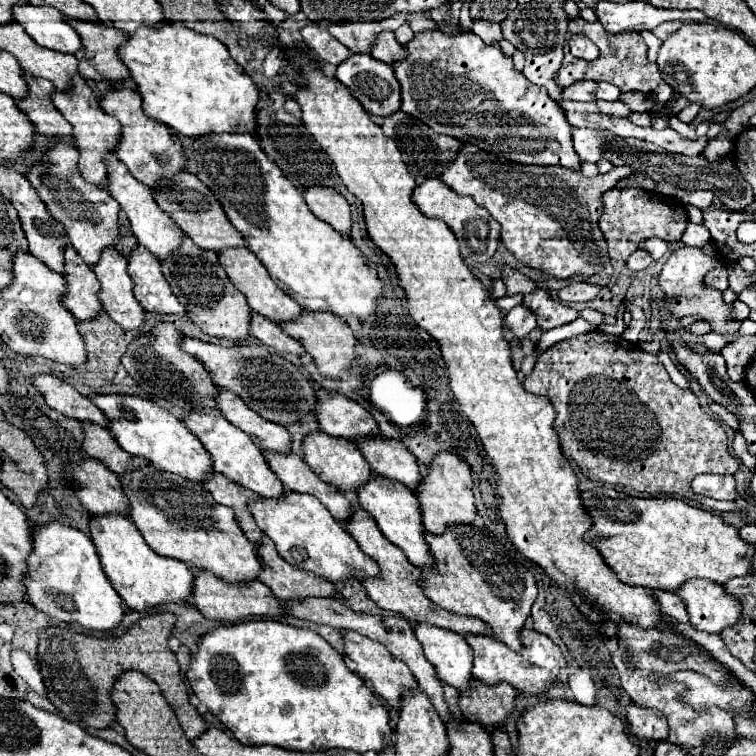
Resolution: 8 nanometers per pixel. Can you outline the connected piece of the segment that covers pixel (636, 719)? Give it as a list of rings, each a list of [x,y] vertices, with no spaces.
[[[636,704],[628,706],[628,724],[630,732],[640,740],[666,740],[668,738],[668,722],[666,716],[660,712],[654,712],[652,708],[638,708]]]

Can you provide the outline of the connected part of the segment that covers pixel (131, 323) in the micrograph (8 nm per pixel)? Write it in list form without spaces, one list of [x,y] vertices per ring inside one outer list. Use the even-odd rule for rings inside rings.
[[[104,248],[102,250],[102,256],[100,260],[92,266],[98,282],[100,282],[100,292],[98,292],[98,298],[104,306],[104,312],[114,320],[118,322],[122,328],[126,330],[140,330],[144,326],[144,308],[138,304],[138,300],[134,298],[132,294],[132,280],[126,272],[126,258],[114,248]]]

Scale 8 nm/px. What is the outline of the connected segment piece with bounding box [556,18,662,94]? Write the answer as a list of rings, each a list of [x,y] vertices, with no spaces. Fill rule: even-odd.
[[[576,18],[570,22],[570,28],[568,28],[568,34],[582,34],[586,38],[590,38],[598,48],[600,48],[600,56],[592,62],[586,62],[586,60],[580,60],[580,58],[574,58],[569,52],[567,44],[564,45],[564,62],[562,62],[562,68],[556,76],[558,84],[562,88],[566,86],[572,86],[574,82],[582,82],[582,80],[594,80],[594,82],[610,82],[614,86],[618,86],[622,92],[630,92],[630,90],[638,90],[638,92],[644,92],[644,94],[652,94],[652,90],[662,82],[660,78],[660,70],[658,70],[658,64],[652,64],[648,62],[646,58],[646,44],[644,40],[640,38],[638,32],[620,32],[620,34],[608,34],[602,24],[598,22],[584,22],[582,18]]]

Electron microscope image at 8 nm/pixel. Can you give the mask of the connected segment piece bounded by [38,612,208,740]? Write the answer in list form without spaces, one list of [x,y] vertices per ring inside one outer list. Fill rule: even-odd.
[[[158,612],[148,618],[140,618],[122,636],[96,638],[74,632],[68,626],[46,626],[40,632],[38,644],[38,666],[44,678],[46,696],[58,708],[62,718],[82,728],[108,728],[116,720],[116,706],[110,700],[110,690],[116,678],[124,670],[138,670],[150,676],[160,690],[168,690],[168,704],[178,716],[178,722],[188,740],[198,738],[206,732],[206,722],[188,700],[186,684],[180,676],[180,666],[174,652],[168,646],[170,632],[176,616],[172,612]]]

